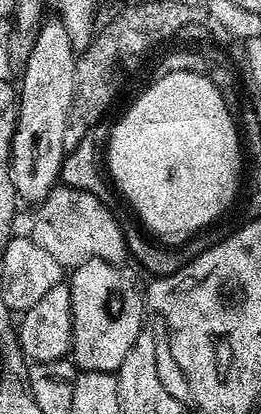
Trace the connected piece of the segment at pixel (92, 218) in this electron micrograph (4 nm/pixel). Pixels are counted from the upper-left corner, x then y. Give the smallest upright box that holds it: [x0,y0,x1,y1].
[30,187,129,267]

